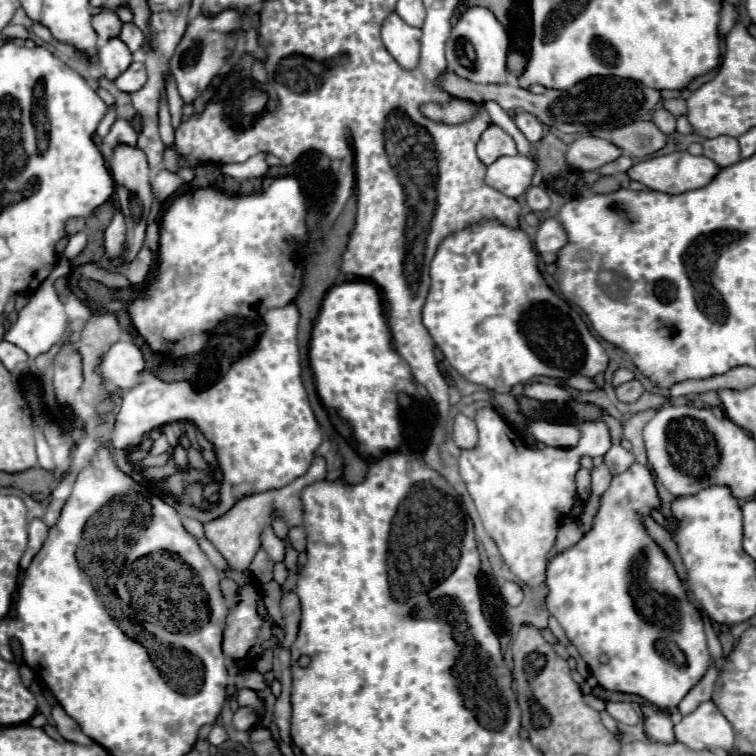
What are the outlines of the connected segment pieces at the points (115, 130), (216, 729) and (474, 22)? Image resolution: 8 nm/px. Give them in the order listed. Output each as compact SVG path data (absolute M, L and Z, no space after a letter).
M115 120L115 124L111 126L111 130L109 130L109 134L105 136L105 146L107 148L115 148L115 146L119 146L119 144L129 144L129 146L135 146L135 142L137 142L137 132L131 128L131 124L127 122L127 120Z
M213 724L211 732L209 732L209 742L211 742L213 746L219 746L219 744L223 744L225 740L227 740L227 732L225 732L225 728L223 728L221 724Z
M469 8L453 26L447 40L447 64L449 70L461 78L477 84L507 84L507 48L509 38L505 28L487 8Z

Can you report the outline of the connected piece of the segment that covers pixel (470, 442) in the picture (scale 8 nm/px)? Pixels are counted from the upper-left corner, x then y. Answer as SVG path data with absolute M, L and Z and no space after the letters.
M457 414L453 420L453 442L459 448L473 448L477 444L477 426L465 414Z

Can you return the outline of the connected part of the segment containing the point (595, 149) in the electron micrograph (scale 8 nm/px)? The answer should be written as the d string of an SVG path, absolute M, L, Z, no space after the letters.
M581 136L569 146L565 154L565 162L573 170L591 172L591 170L599 170L607 162L617 160L621 154L623 152L607 140L595 136Z

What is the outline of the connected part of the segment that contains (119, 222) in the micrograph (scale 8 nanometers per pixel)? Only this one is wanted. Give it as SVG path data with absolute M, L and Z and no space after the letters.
M117 212L105 230L105 256L107 258L117 256L117 252L121 252L123 242L125 242L125 220L121 212Z

